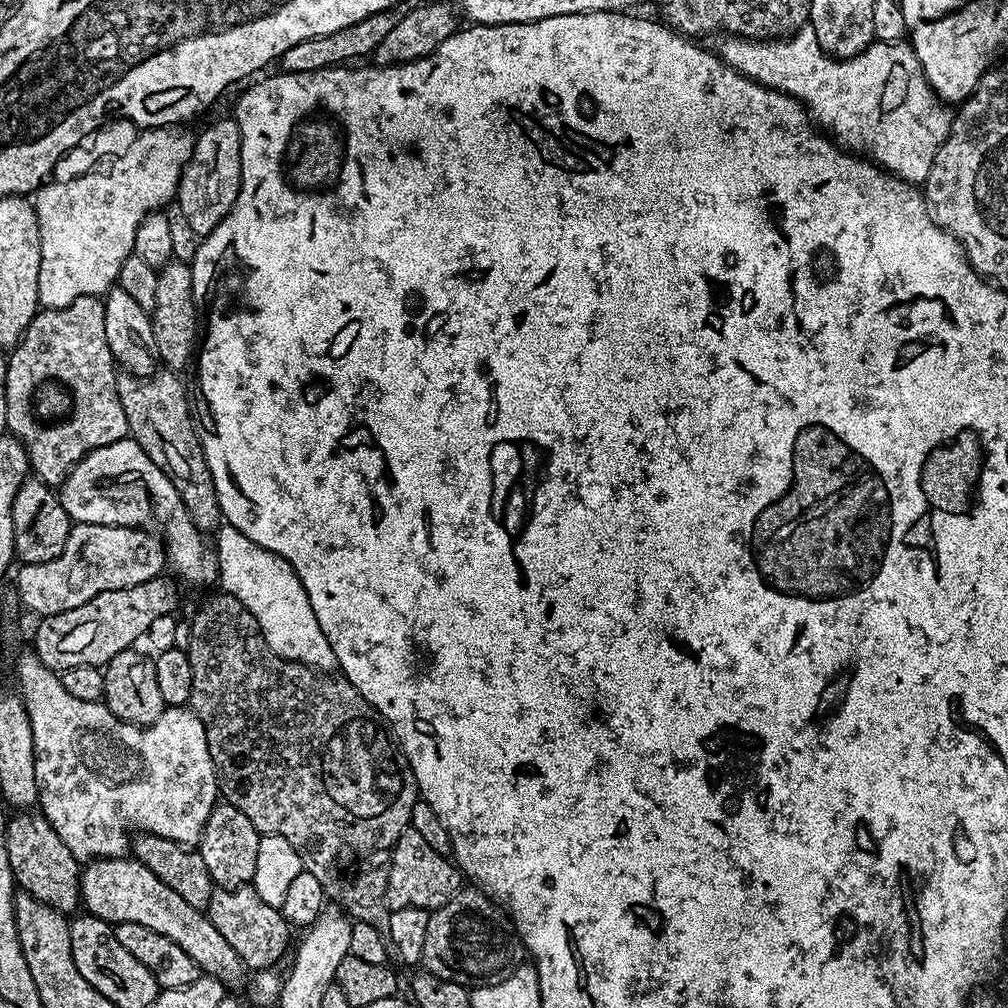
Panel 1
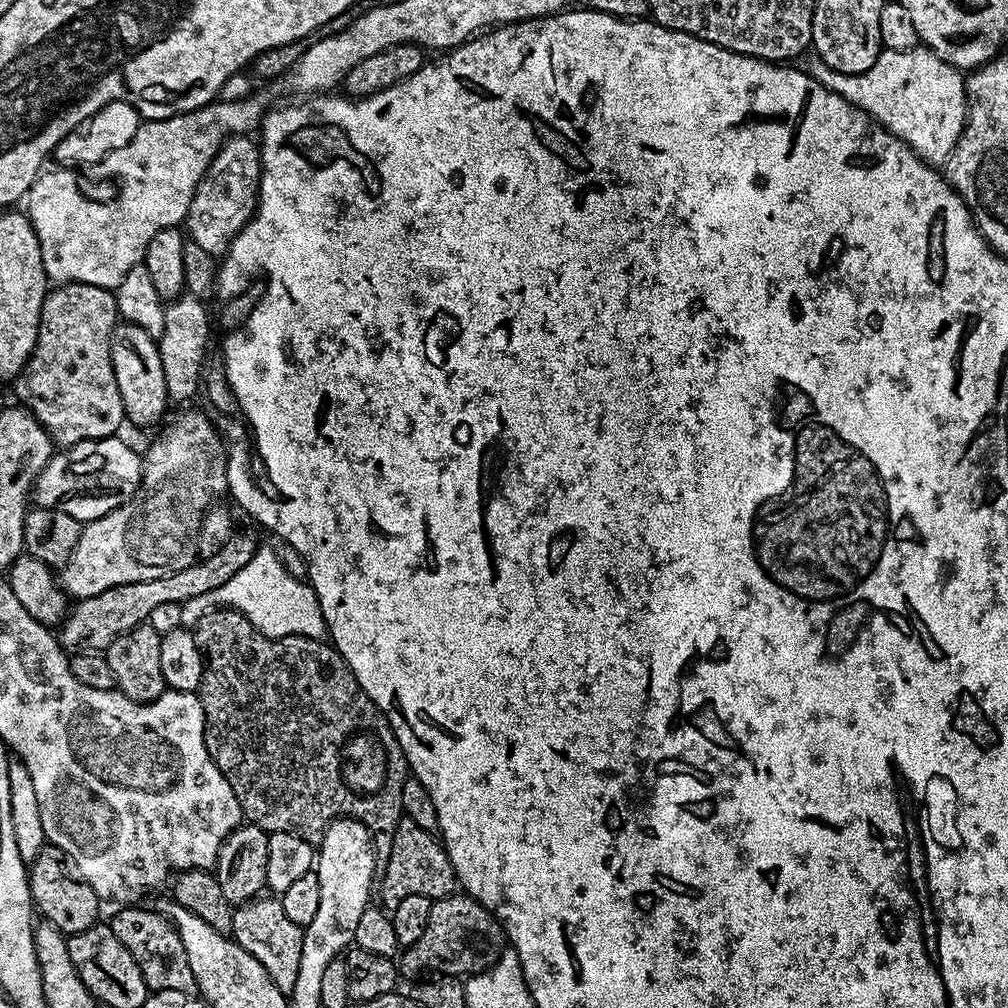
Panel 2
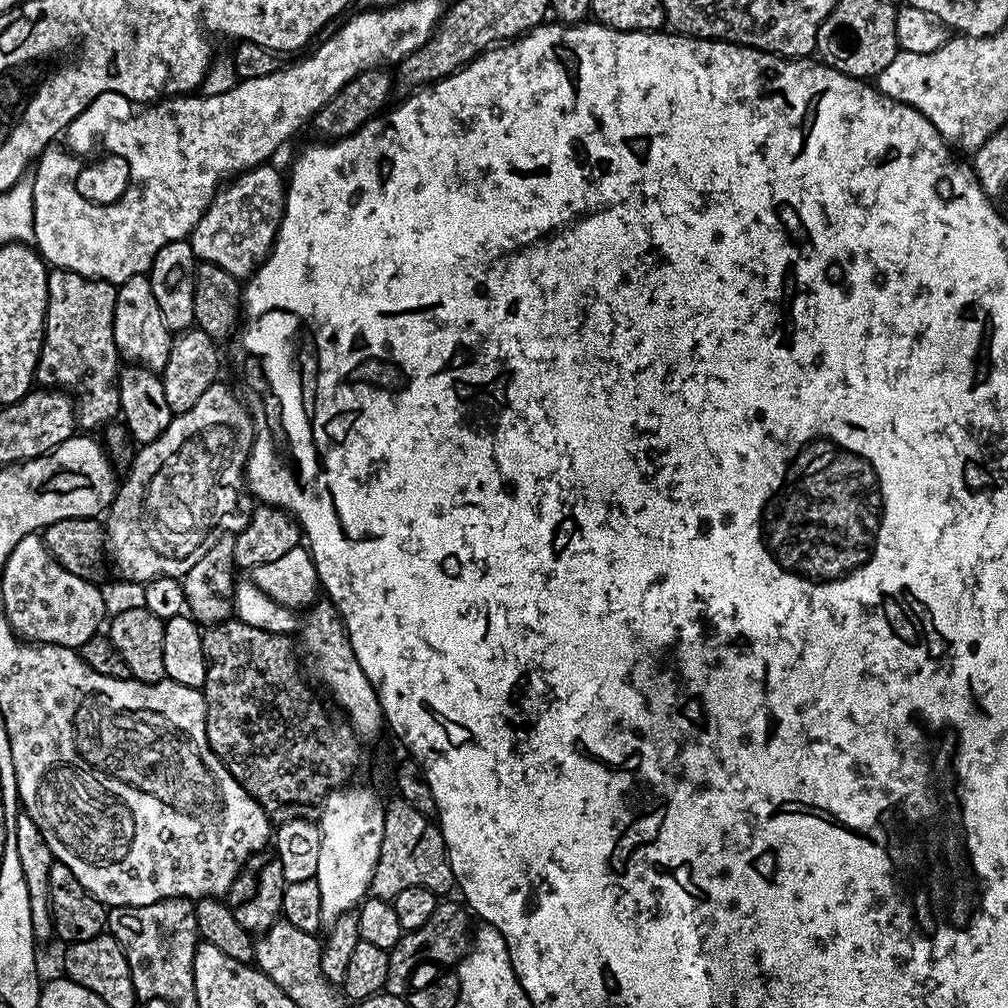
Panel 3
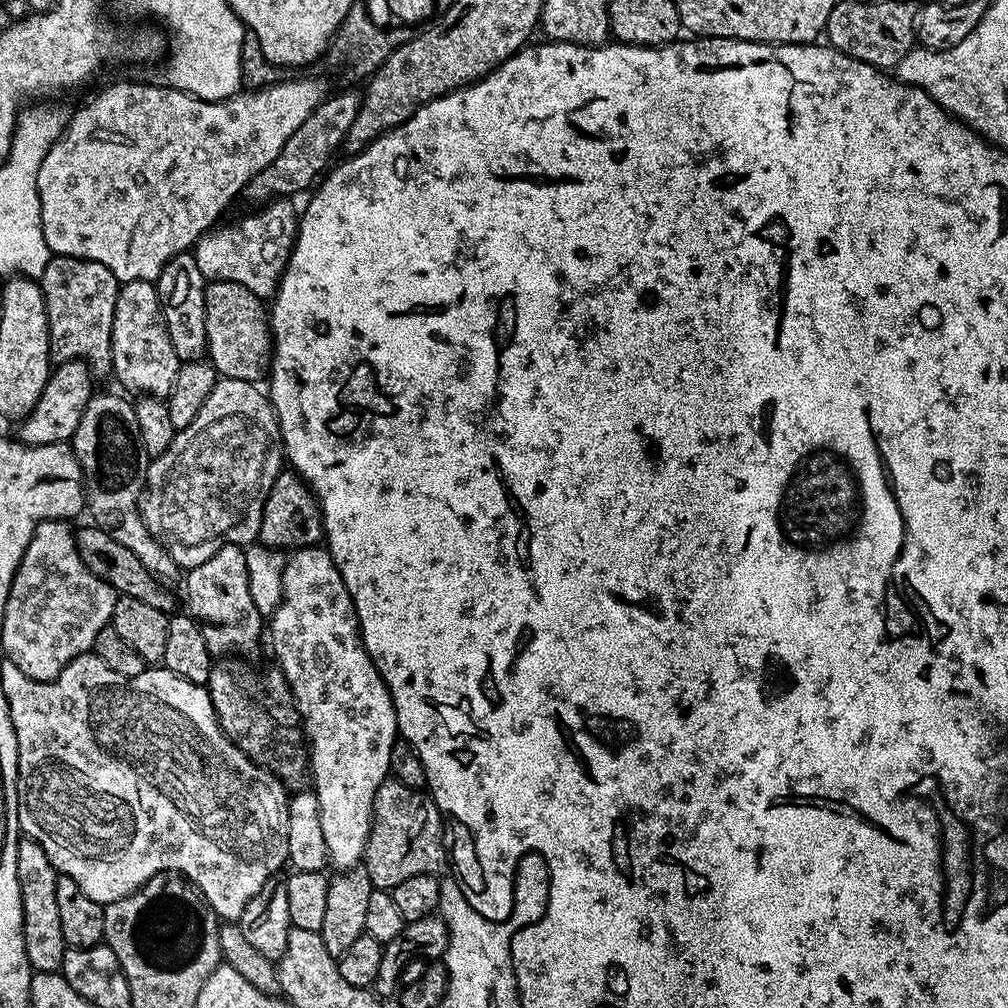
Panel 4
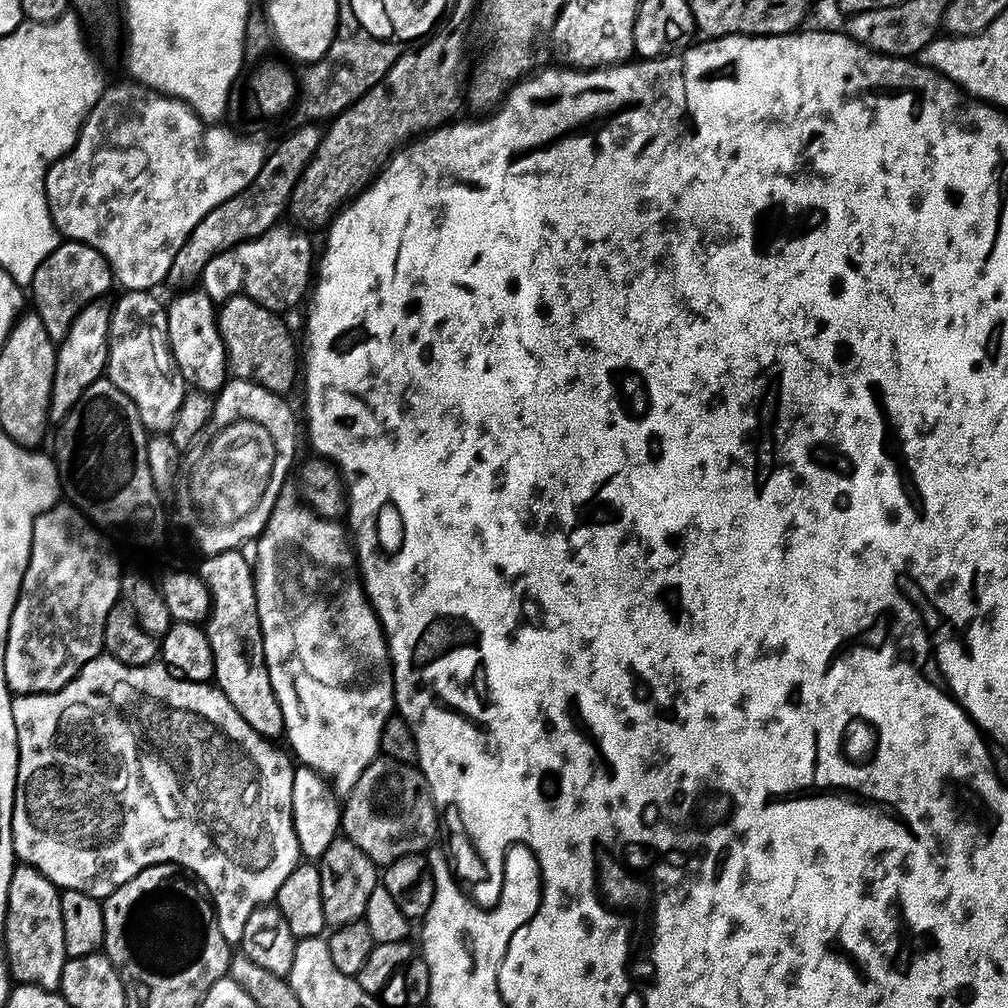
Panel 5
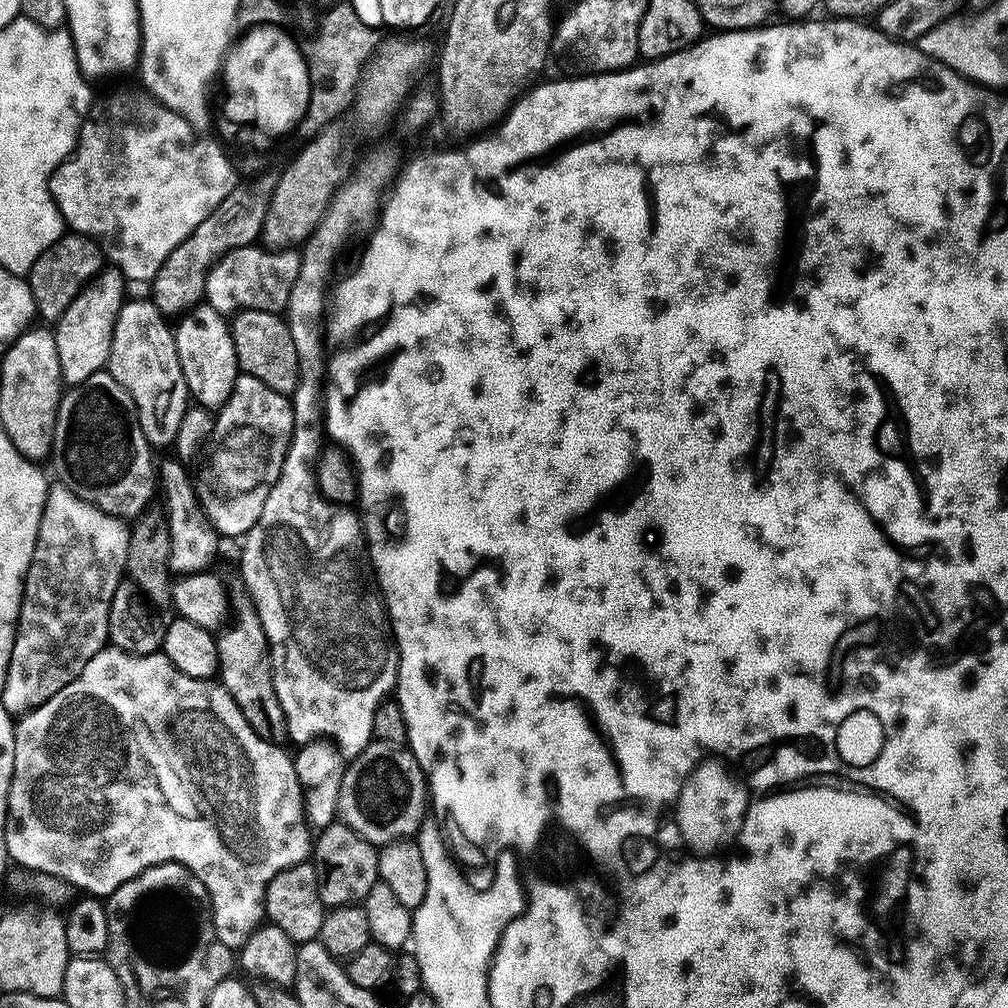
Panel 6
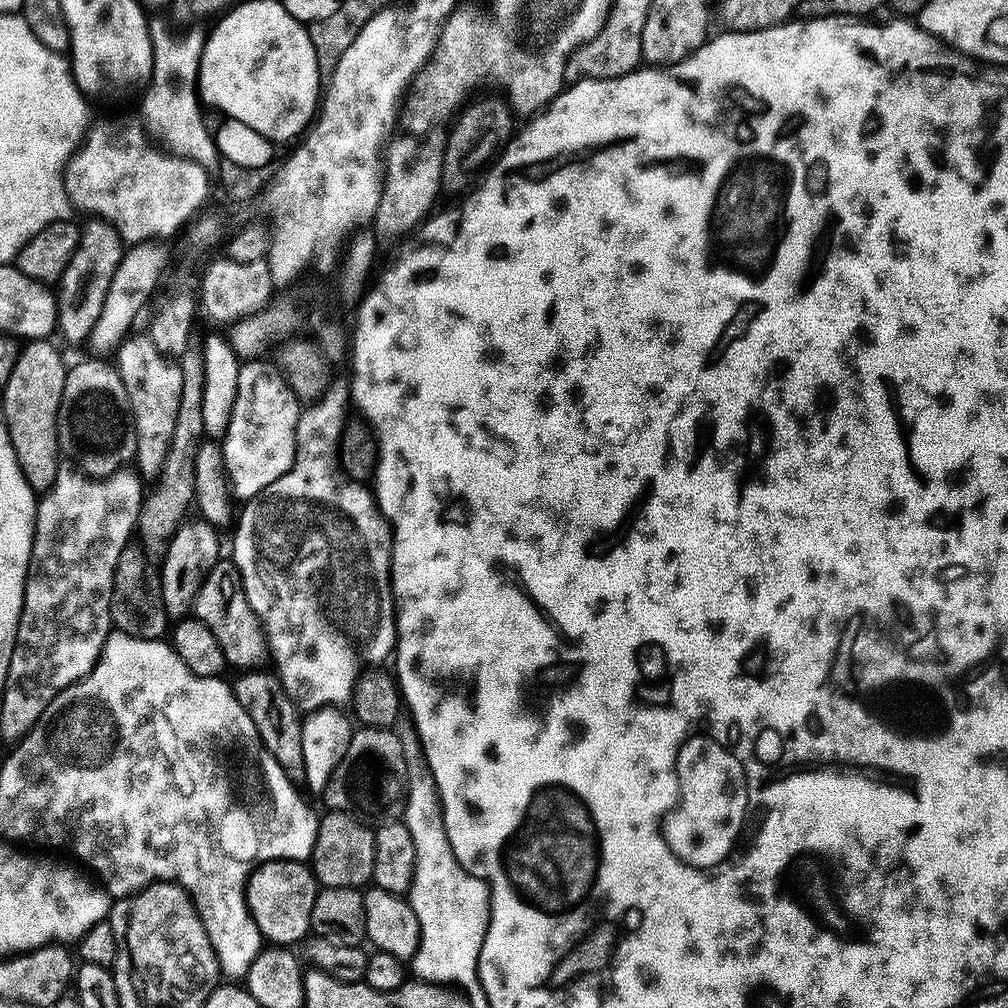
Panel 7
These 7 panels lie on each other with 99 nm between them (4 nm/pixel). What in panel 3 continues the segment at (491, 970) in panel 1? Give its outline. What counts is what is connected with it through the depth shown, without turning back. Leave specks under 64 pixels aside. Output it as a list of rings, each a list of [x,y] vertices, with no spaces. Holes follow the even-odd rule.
[[[448,900],[437,903],[434,914],[430,914],[430,922],[418,926],[418,930],[410,930],[400,937],[398,943],[390,949],[390,971],[386,973],[384,992],[389,996],[404,996],[409,991],[410,983],[408,979],[412,976],[412,971],[419,964],[444,964],[440,966],[455,965],[469,950],[472,942],[474,924],[468,921],[470,912],[463,903]]]

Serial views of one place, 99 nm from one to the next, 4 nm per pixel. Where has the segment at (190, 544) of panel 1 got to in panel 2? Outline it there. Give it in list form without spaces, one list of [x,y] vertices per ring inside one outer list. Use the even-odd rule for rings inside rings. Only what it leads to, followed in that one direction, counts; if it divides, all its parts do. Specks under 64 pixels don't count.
[[[107,436],[107,438],[104,440],[87,440],[81,444],[73,444],[72,447],[67,450],[57,451],[55,455],[53,455],[52,459],[48,461],[48,465],[46,465],[44,469],[41,470],[38,479],[36,479],[34,485],[34,500],[36,500],[35,503],[41,508],[55,508],[59,506],[63,512],[70,514],[75,520],[81,522],[102,518],[107,514],[107,512],[113,512],[115,508],[121,508],[122,505],[128,503],[128,501],[131,500],[133,496],[139,493],[142,487],[142,456],[139,451],[136,453],[126,441],[120,439],[121,438],[117,438],[116,436]]]

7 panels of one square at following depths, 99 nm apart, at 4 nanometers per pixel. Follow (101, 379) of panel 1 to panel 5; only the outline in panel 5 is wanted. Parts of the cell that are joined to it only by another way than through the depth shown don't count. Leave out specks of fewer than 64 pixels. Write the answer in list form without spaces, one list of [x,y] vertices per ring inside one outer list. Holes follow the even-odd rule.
[[[64,240],[56,245],[46,262],[42,262],[38,270],[34,270],[30,285],[30,304],[36,307],[33,308],[35,316],[42,318],[46,334],[50,334],[53,342],[59,342],[66,338],[76,315],[87,304],[107,297],[111,288],[114,288],[114,277],[104,255],[89,244]]]

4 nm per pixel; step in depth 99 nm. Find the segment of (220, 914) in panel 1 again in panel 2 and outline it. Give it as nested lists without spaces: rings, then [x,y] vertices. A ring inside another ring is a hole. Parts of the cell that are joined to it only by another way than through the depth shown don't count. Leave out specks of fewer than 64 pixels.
[[[257,898],[247,901],[233,911],[232,931],[233,940],[242,946],[270,974],[270,978],[285,993],[291,993],[294,982],[298,982],[298,966],[302,962],[302,942],[304,941],[304,928],[290,922],[286,910],[282,910],[279,899],[264,900]]]

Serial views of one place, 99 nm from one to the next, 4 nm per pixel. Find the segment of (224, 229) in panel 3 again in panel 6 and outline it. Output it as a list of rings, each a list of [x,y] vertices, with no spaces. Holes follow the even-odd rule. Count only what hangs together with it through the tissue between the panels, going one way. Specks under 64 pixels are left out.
[[[267,247],[236,248],[220,257],[208,272],[204,300],[221,314],[235,314],[245,309],[254,312],[283,313],[288,306],[291,281],[300,267],[300,257],[292,250],[269,250]]]

